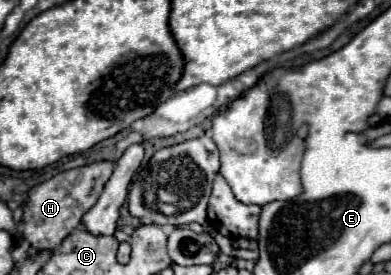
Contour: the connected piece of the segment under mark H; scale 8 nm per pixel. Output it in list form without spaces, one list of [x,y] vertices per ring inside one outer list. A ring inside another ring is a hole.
[[[95,162],[83,168],[59,172],[51,180],[45,180],[43,184],[31,188],[25,200],[27,210],[23,212],[25,228],[21,232],[21,238],[27,240],[37,252],[55,250],[61,240],[81,224],[81,216],[97,202],[103,184],[113,174],[113,166],[113,162]]]

